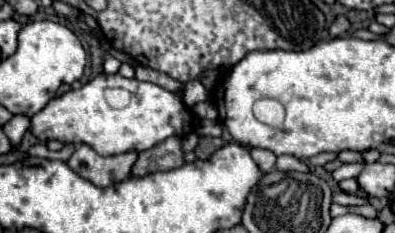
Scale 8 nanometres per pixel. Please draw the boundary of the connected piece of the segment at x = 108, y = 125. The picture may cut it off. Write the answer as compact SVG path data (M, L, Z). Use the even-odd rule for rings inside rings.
M99 74L97 78L87 82L79 90L69 90L63 96L51 98L49 104L31 118L31 134L35 138L39 138L41 142L59 140L65 144L87 144L103 156L123 154L123 152L131 152L131 150L135 150L135 152L149 150L155 144L167 140L169 136L187 136L189 132L193 132L193 116L185 108L179 94L169 92L157 84L151 84L151 82L139 82L135 78L127 80L121 74ZM105 90L127 90L131 94L131 100L125 108L113 108L105 96Z

